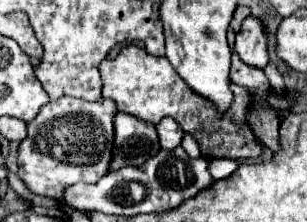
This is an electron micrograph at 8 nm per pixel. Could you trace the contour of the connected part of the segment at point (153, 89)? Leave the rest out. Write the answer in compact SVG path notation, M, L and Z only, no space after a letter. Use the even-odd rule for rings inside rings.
M127 45L121 53L109 61L105 59L99 67L103 79L103 97L109 97L117 103L117 109L129 113L133 117L145 119L147 123L157 125L163 117L173 117L181 129L199 143L201 153L209 159L215 157L229 157L229 159L243 159L243 157L261 157L263 143L249 127L247 115L253 105L253 93L237 83L231 83L233 103L227 111L219 111L215 103L191 91L191 87L181 81L177 71L173 71L171 63L165 57L151 57L137 45Z

